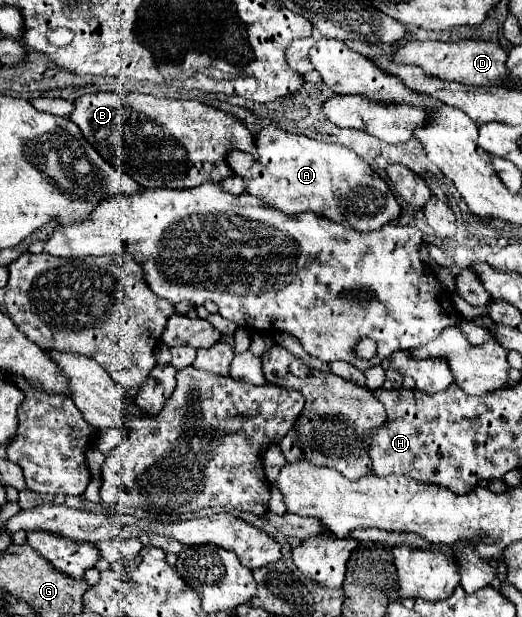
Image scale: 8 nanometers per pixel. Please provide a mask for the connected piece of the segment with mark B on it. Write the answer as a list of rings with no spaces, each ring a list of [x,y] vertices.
[[[92,93],[74,101],[70,119],[80,127],[84,137],[102,155],[104,161],[114,165],[120,173],[132,177],[144,189],[192,189],[208,181],[222,181],[234,171],[228,165],[232,151],[244,151],[256,155],[256,139],[240,119],[234,115],[190,99],[158,99],[140,93]]]

